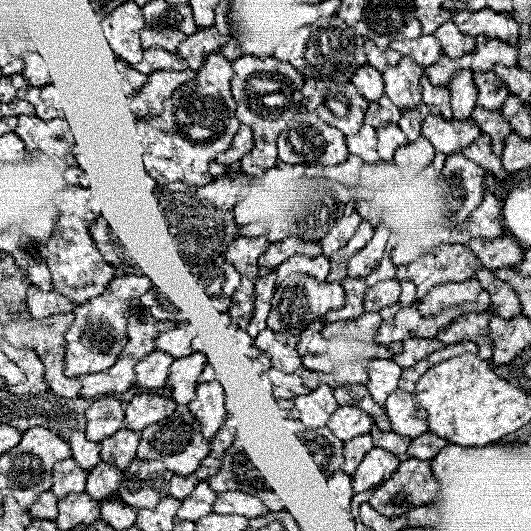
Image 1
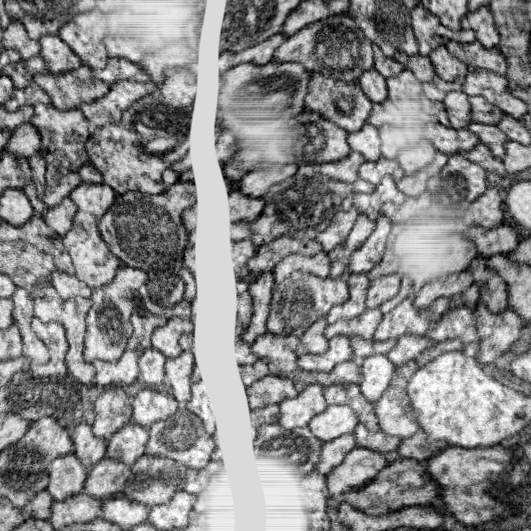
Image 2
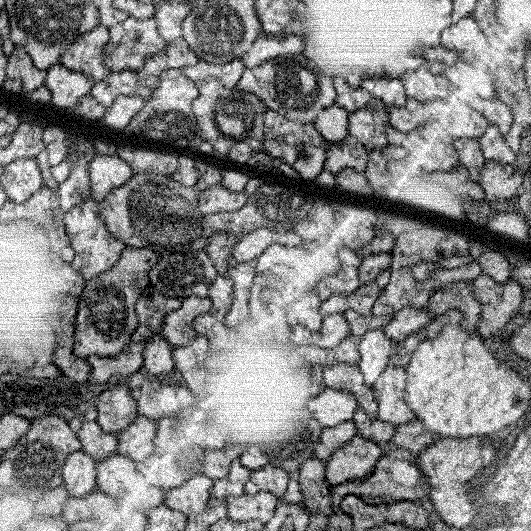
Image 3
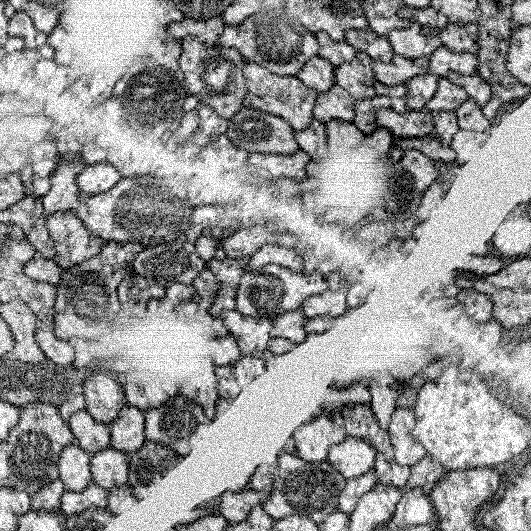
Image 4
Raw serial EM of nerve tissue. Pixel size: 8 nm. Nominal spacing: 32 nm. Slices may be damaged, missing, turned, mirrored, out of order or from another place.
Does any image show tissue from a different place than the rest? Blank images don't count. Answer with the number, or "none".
none

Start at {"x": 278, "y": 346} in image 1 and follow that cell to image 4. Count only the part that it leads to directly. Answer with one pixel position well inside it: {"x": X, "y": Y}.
{"x": 253, "y": 333}

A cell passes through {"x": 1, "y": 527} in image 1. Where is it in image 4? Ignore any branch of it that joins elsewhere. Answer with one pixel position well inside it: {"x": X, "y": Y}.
{"x": 10, "y": 504}

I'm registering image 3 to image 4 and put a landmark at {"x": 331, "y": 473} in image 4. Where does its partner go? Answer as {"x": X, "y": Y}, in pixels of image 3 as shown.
{"x": 305, "y": 421}

